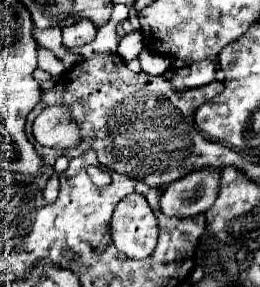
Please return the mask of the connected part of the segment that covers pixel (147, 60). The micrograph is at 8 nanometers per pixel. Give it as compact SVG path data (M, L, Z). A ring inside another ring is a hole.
M142 50L138 58L142 64L142 70L148 74L164 74L172 64L172 60L166 60L166 56L154 56L154 54L148 54L146 50Z

